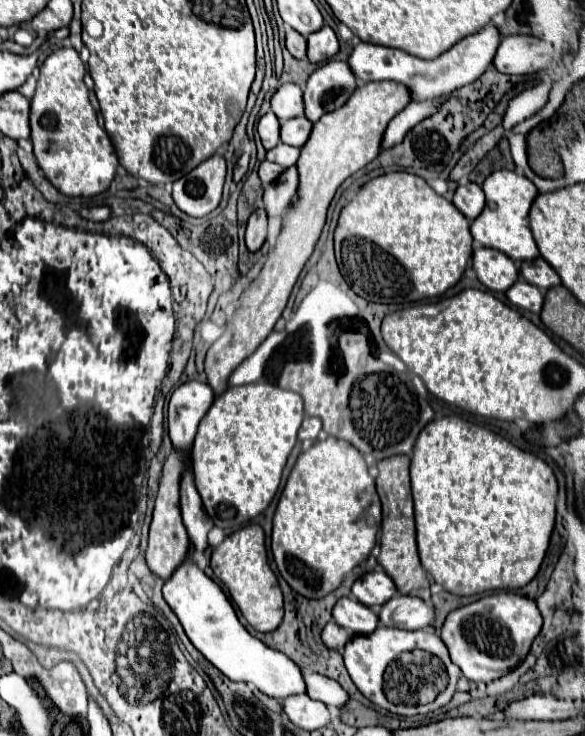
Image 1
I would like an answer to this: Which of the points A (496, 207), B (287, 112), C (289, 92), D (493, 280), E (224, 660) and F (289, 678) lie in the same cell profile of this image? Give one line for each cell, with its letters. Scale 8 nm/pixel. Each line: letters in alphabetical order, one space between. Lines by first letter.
A
B C
D
E F

